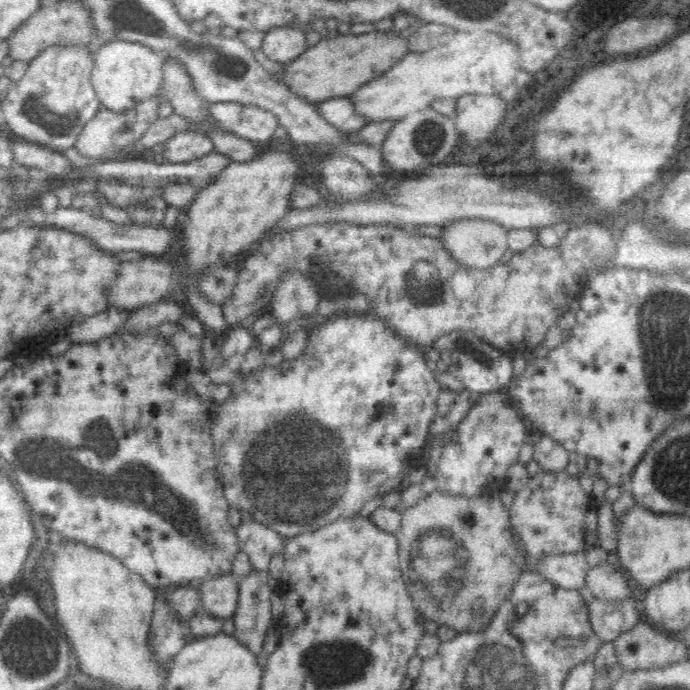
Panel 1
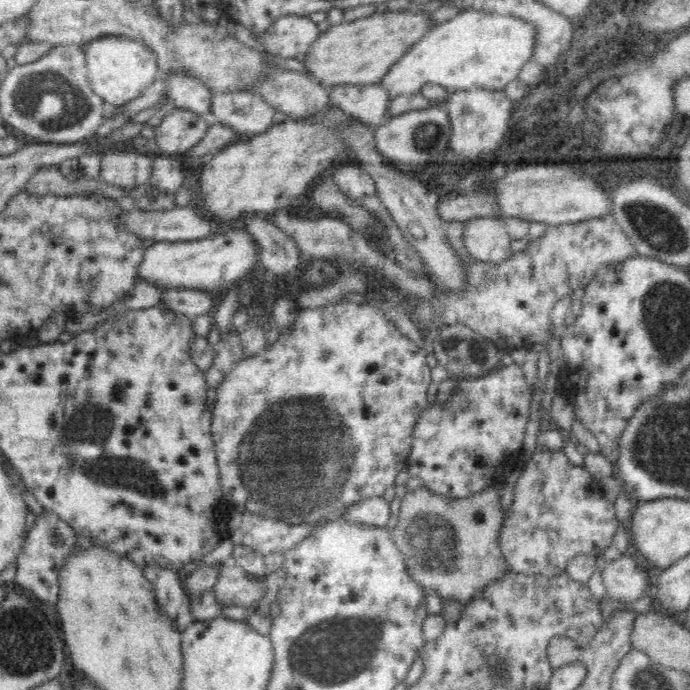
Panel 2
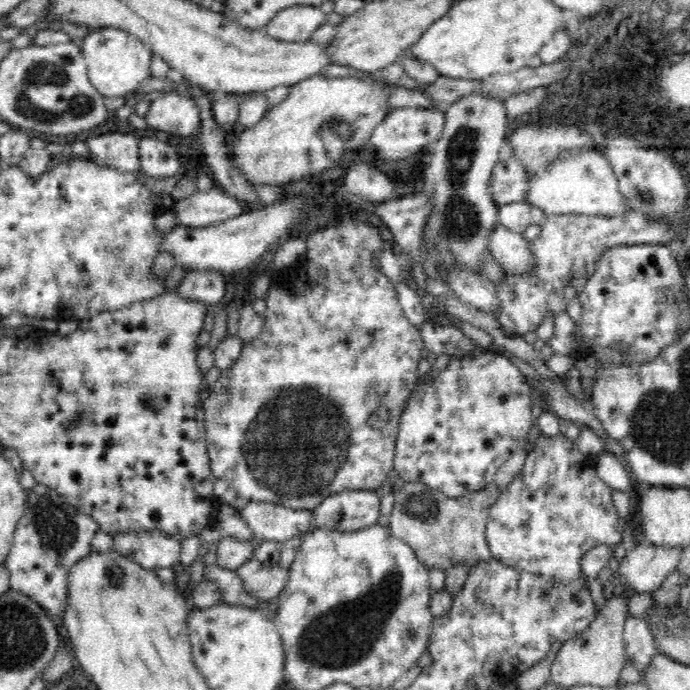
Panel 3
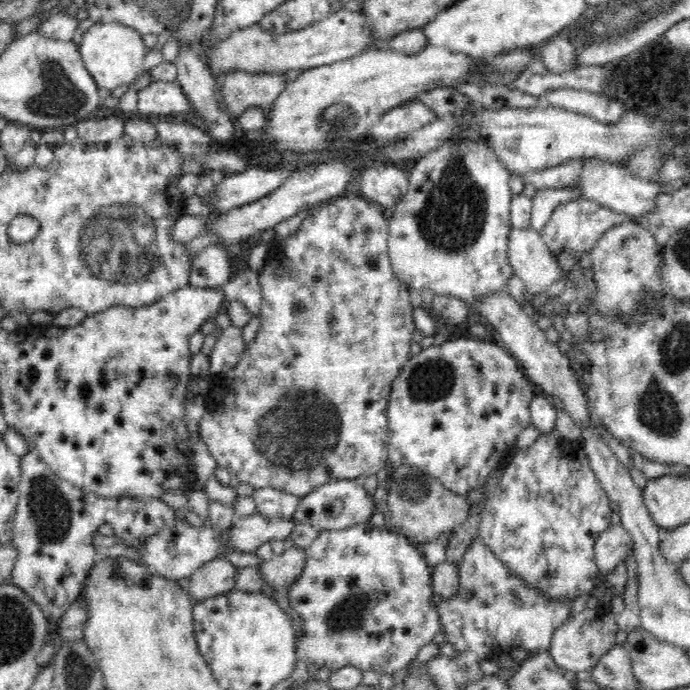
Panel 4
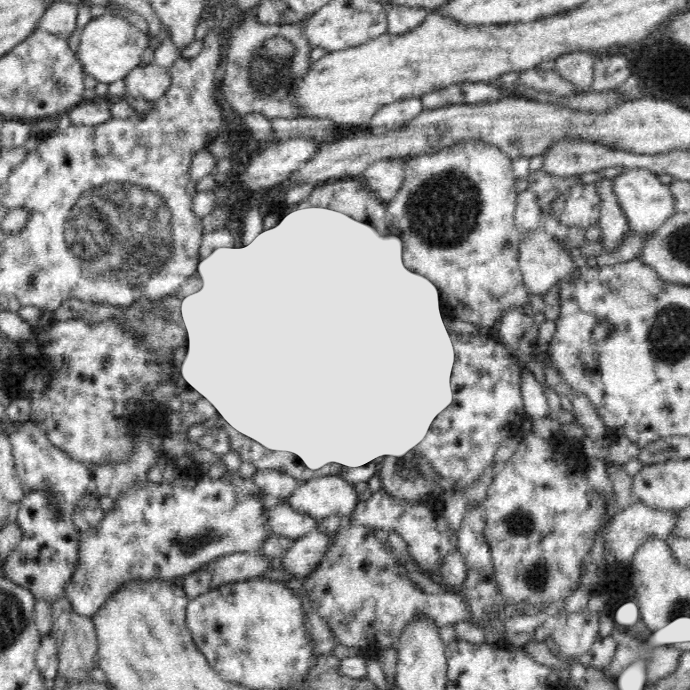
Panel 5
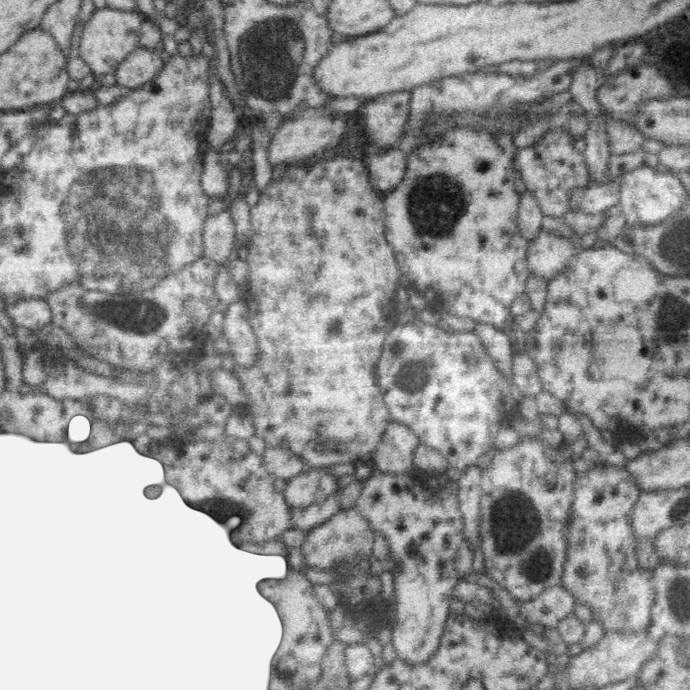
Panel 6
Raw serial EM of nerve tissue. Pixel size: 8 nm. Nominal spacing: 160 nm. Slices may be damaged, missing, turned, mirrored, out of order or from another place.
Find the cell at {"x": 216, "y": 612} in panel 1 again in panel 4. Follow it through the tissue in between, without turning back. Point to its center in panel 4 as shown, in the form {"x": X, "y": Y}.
{"x": 280, "y": 573}

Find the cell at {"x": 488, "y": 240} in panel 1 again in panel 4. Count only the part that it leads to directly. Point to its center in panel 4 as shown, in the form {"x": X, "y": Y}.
{"x": 532, "y": 261}

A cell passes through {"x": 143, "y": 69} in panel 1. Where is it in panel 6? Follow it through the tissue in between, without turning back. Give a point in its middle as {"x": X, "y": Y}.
{"x": 110, "y": 35}

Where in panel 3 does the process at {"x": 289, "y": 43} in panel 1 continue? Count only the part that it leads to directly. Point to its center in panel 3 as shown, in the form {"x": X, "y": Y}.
{"x": 298, "y": 23}

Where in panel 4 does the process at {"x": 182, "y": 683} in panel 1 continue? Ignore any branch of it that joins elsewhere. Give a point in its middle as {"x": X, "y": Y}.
{"x": 250, "y": 643}

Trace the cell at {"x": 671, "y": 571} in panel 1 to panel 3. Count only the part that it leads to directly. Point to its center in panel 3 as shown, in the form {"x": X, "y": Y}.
{"x": 671, "y": 517}

